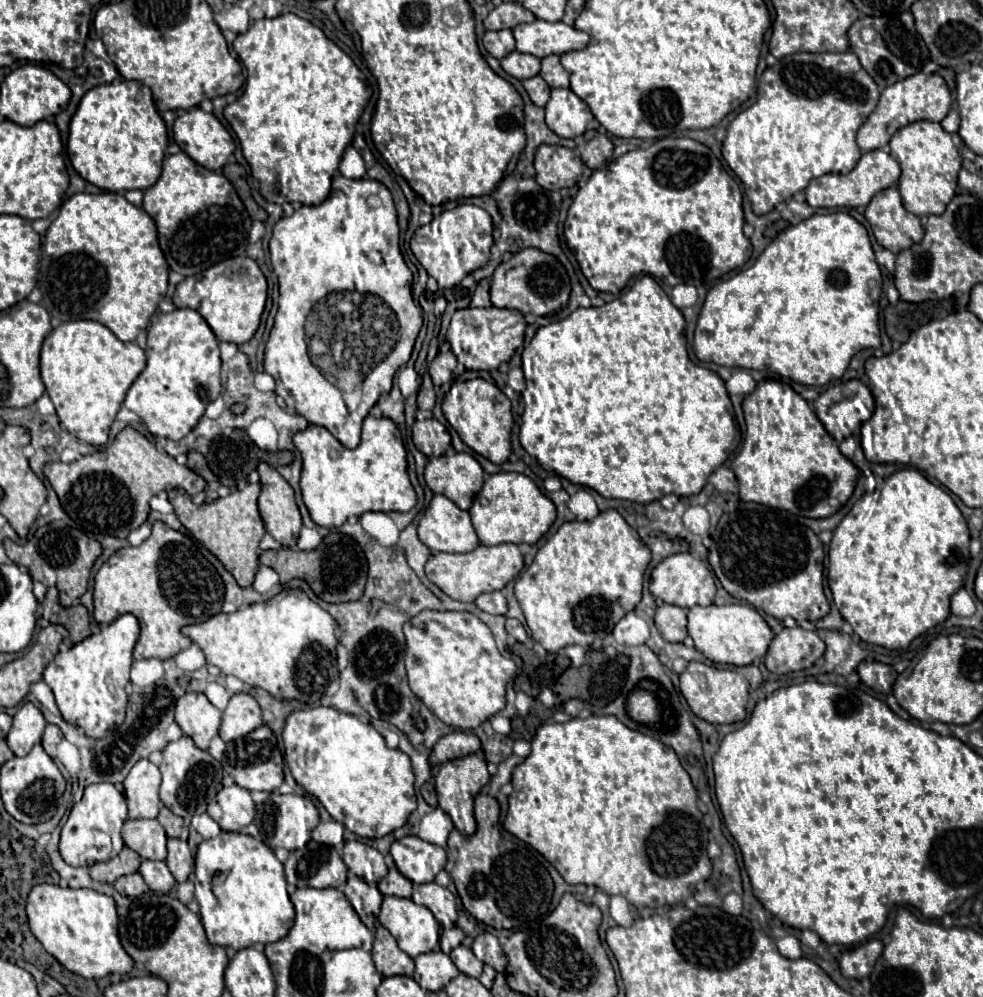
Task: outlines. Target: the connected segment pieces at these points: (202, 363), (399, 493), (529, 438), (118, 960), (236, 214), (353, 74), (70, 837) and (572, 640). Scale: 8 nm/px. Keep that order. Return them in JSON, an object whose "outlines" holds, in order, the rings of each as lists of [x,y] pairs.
{"outlines":[[[[176,308],[170,314],[156,314],[148,328],[148,348],[146,348],[146,368],[130,386],[124,406],[136,412],[146,424],[148,432],[154,436],[166,436],[170,440],[184,438],[204,416],[204,410],[210,402],[214,402],[222,392],[220,380],[220,350],[218,338],[214,336],[208,322],[192,308]]],[[[366,416],[362,424],[362,440],[358,448],[348,450],[344,448],[324,426],[310,424],[306,430],[294,434],[294,446],[302,454],[302,498],[308,506],[312,520],[320,526],[332,528],[342,526],[350,516],[360,516],[364,512],[408,512],[416,506],[416,492],[408,478],[408,462],[406,450],[402,444],[402,436],[396,424],[390,418],[372,418]]],[[[638,276],[636,282],[628,292],[624,292],[620,298],[600,306],[600,308],[578,308],[568,318],[560,322],[552,322],[548,326],[542,326],[532,342],[522,352],[522,370],[526,378],[526,390],[522,392],[522,398],[526,402],[524,414],[522,414],[522,428],[520,428],[520,444],[524,450],[538,460],[538,464],[554,472],[558,476],[564,476],[572,484],[582,484],[592,490],[596,490],[604,498],[618,498],[618,500],[630,500],[630,502],[654,502],[660,500],[666,494],[676,496],[692,496],[698,494],[704,484],[708,482],[708,476],[726,462],[726,458],[736,450],[737,428],[734,426],[732,416],[732,404],[724,386],[724,380],[698,364],[694,364],[688,358],[686,350],[686,336],[684,335],[686,320],[682,312],[670,302],[666,292],[650,278],[650,276]]],[[[40,884],[32,888],[26,900],[26,914],[32,934],[42,946],[70,972],[84,978],[104,978],[108,974],[128,974],[134,960],[126,954],[118,938],[116,902],[96,890],[62,888],[54,884]]],[[[178,152],[164,158],[162,176],[144,192],[142,206],[158,226],[160,248],[170,270],[194,276],[234,256],[244,256],[252,220],[226,176],[196,164],[188,154]]],[[[296,14],[256,20],[244,34],[238,34],[234,50],[244,62],[248,78],[244,94],[226,106],[224,116],[242,142],[252,174],[260,180],[262,196],[274,204],[320,204],[320,200],[328,198],[340,156],[352,142],[356,122],[372,96],[364,74],[344,50],[326,38],[318,26]]],[[[90,784],[84,790],[84,796],[78,804],[74,804],[60,836],[60,854],[70,866],[92,866],[96,862],[104,862],[114,858],[122,848],[122,824],[128,818],[128,808],[122,792],[116,790],[114,784]]],[[[606,510],[606,512],[600,512],[594,520],[584,520],[584,522],[572,520],[572,522],[564,522],[564,524],[560,526],[560,530],[558,530],[558,532],[556,532],[556,534],[554,534],[554,536],[538,550],[534,562],[520,574],[520,578],[516,580],[516,586],[514,586],[516,598],[518,598],[518,602],[520,602],[520,608],[522,608],[524,616],[526,616],[528,628],[530,628],[530,632],[532,632],[532,638],[534,638],[536,642],[540,642],[548,652],[558,652],[560,648],[564,648],[564,646],[568,646],[568,644],[590,646],[596,638],[608,636],[608,634],[612,632],[612,628],[622,620],[622,616],[628,614],[630,610],[634,610],[636,604],[640,602],[640,598],[642,598],[642,580],[644,580],[644,572],[646,572],[650,560],[652,560],[650,548],[640,540],[638,532],[636,532],[636,530],[634,530],[620,514],[618,514],[618,510]]]]}

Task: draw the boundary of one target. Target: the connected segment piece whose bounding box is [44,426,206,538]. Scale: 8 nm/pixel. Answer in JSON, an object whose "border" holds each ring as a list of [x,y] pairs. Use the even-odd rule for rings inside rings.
{"border":[[[126,426],[116,440],[76,462],[50,462],[44,466],[44,474],[56,490],[66,514],[84,530],[92,534],[110,534],[126,538],[148,518],[148,500],[166,488],[166,484],[182,486],[190,496],[204,490],[206,480],[192,472],[188,466],[178,464],[172,456],[158,452],[156,446],[134,428]]]}

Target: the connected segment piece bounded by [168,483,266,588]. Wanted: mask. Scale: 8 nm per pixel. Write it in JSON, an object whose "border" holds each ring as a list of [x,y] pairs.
{"border":[[[248,483],[244,490],[234,490],[226,498],[218,498],[210,504],[194,504],[192,498],[178,488],[168,492],[168,500],[174,506],[180,522],[226,566],[226,570],[238,580],[242,588],[248,588],[254,582],[258,572],[258,544],[266,534],[258,514],[258,496],[260,483]]]}

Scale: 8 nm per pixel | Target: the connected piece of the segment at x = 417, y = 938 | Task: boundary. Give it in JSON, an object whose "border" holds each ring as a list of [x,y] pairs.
{"border":[[[384,896],[378,920],[392,932],[400,950],[412,958],[440,948],[440,924],[426,906],[418,906],[410,898]]]}

